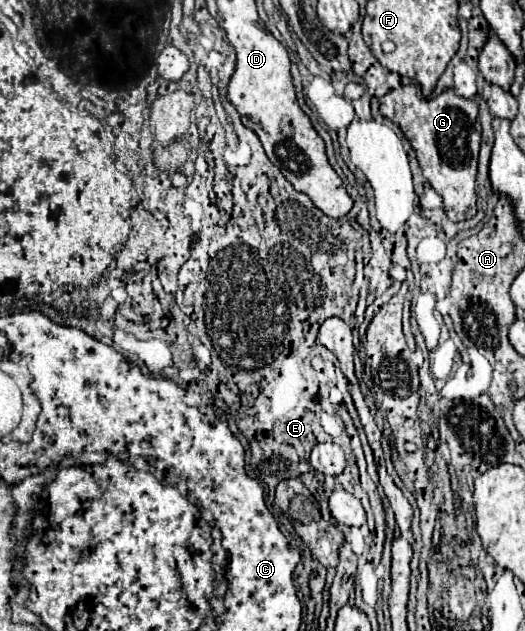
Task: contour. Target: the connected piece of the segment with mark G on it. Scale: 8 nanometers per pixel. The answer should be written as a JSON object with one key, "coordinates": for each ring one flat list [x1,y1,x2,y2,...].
{"coordinates":[[414,84,390,90,380,98,380,114,396,122,416,152,424,178,442,196,444,212,452,222,468,220,476,214,476,166,480,150,480,132,476,132,478,104,446,88,434,100,418,96]]}

